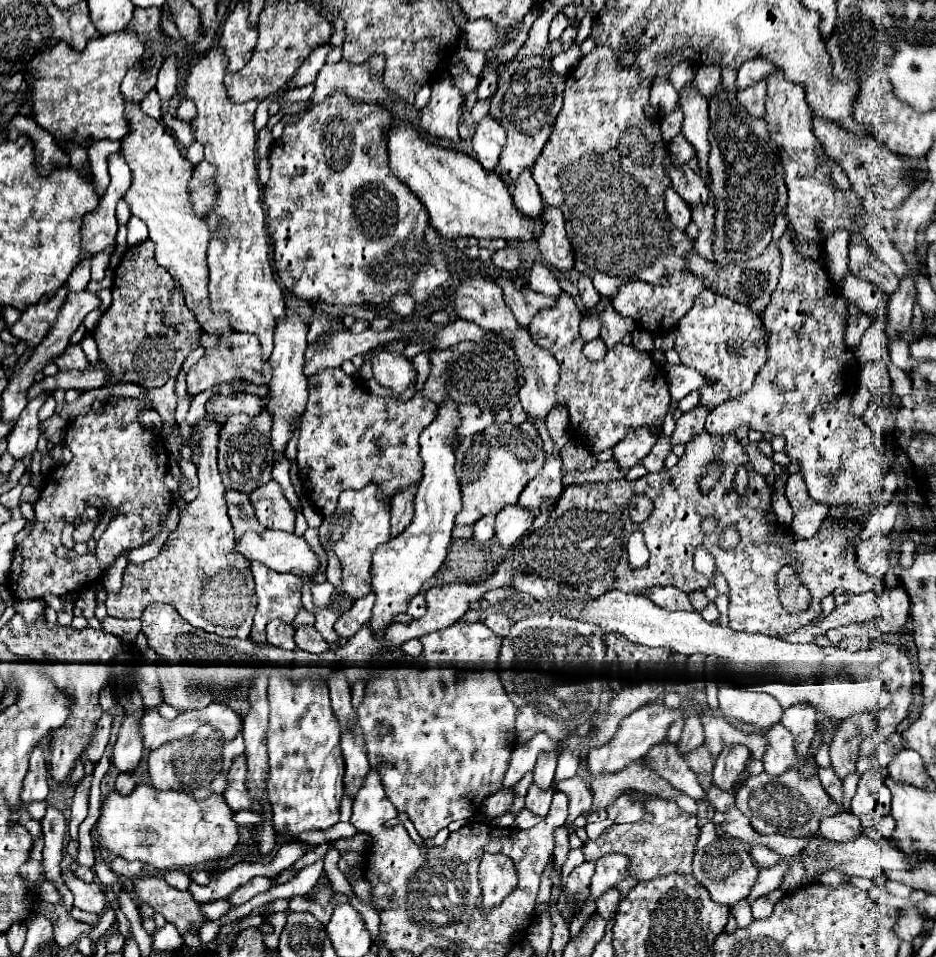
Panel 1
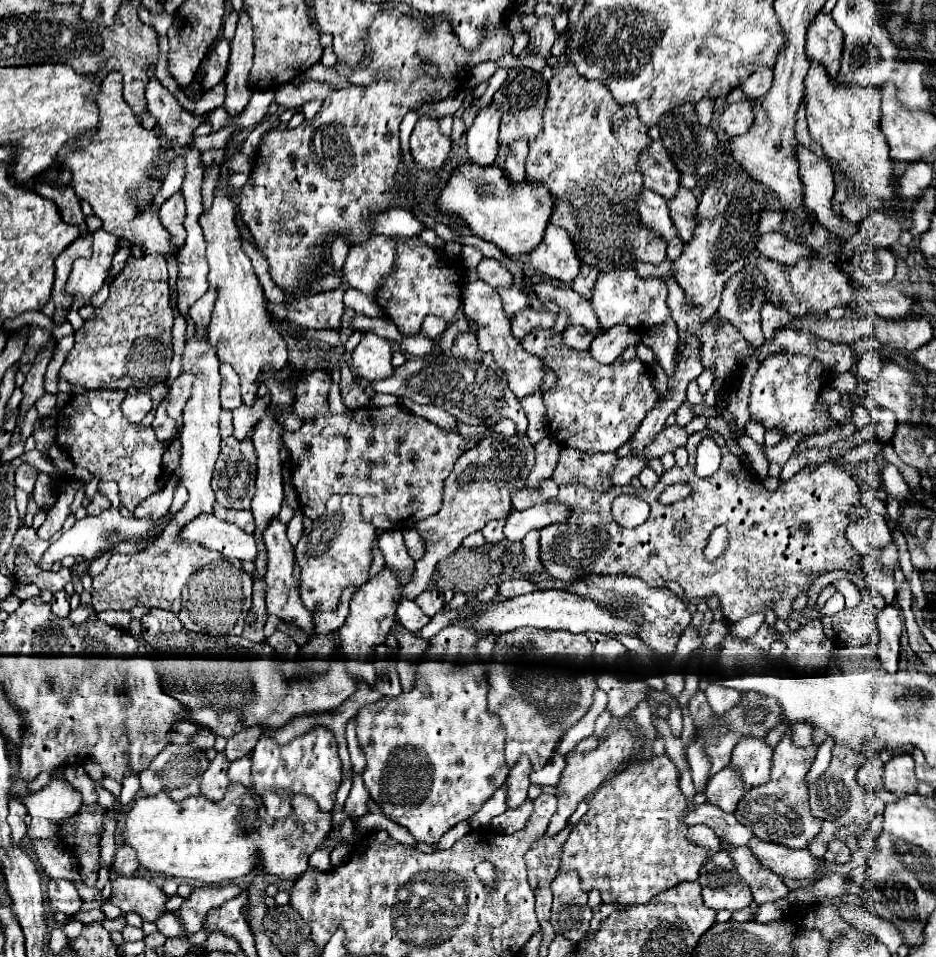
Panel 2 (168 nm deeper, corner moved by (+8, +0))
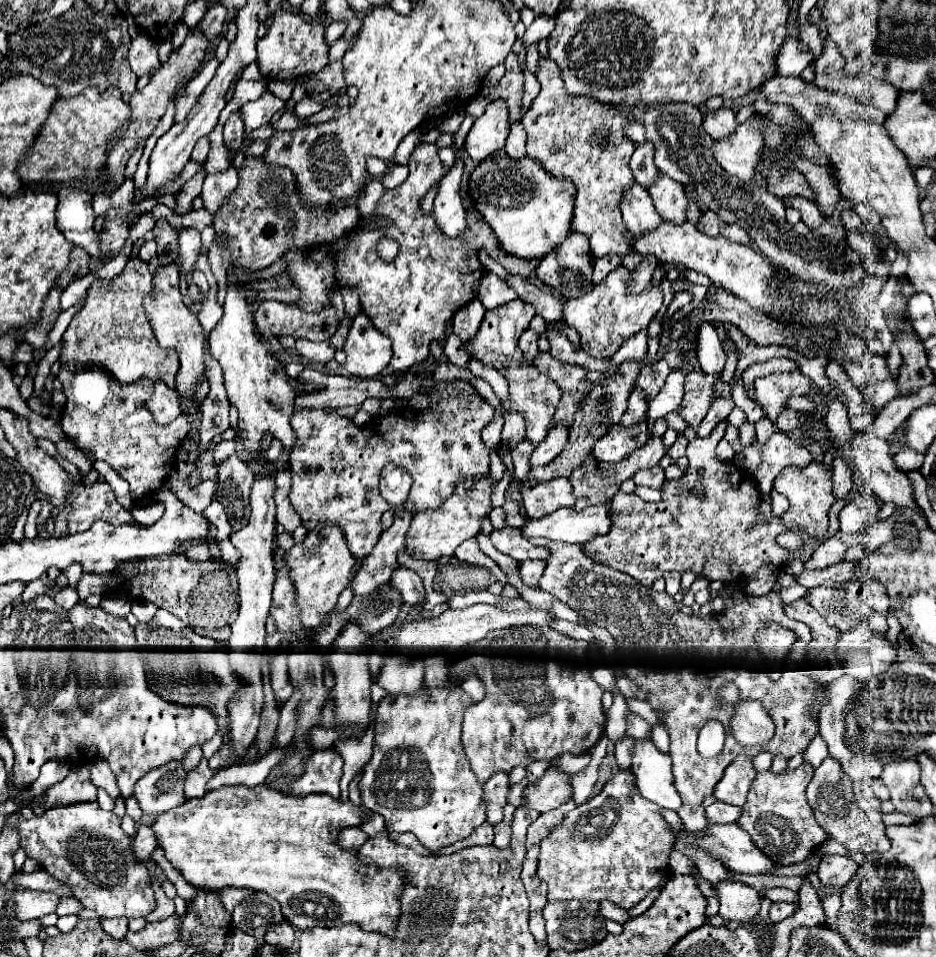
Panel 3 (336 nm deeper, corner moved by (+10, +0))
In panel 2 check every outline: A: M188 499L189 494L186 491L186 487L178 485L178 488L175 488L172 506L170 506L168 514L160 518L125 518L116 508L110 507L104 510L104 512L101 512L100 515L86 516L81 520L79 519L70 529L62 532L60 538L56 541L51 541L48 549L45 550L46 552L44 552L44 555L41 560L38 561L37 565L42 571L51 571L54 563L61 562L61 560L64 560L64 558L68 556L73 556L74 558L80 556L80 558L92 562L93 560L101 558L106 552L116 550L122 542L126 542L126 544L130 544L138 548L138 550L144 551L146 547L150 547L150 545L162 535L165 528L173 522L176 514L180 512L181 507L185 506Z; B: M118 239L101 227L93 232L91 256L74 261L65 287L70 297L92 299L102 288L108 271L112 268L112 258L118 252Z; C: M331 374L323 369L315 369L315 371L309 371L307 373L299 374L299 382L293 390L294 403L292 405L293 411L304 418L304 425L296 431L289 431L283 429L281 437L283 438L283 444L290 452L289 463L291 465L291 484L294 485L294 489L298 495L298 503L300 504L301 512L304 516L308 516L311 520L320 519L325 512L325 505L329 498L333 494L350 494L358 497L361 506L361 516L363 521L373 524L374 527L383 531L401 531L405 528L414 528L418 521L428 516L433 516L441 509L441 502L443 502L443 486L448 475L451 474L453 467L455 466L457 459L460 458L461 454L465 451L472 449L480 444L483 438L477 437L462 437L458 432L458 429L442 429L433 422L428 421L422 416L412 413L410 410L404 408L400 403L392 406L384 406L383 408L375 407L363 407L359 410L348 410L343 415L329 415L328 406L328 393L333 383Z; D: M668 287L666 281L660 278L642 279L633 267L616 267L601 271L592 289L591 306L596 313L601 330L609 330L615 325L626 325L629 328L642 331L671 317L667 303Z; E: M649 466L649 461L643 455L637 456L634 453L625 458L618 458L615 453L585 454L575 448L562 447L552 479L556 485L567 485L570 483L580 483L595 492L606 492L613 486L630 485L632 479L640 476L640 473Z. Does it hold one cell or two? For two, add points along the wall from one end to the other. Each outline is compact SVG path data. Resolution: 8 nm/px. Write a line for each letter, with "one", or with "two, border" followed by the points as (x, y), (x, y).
A: one
B: one
C: one
D: one
E: two, border (619, 458), (610, 476), (610, 480), (615, 485)

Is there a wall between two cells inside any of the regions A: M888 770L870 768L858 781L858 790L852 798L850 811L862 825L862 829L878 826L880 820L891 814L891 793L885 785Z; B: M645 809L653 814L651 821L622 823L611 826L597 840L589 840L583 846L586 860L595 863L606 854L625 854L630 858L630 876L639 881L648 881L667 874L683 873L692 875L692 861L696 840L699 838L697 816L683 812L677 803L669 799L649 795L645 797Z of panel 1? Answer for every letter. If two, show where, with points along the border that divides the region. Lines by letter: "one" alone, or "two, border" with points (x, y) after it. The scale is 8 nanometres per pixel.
A: one
B: one

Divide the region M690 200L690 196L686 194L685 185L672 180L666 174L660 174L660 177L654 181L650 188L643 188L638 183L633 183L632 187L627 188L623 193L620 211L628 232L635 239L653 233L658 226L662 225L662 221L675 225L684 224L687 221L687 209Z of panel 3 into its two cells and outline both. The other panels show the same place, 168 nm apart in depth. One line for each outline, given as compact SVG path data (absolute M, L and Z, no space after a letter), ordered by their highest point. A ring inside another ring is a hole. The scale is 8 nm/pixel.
M660 174L654 184L647 189L663 221L675 225L687 221L687 209L691 198L686 194L685 185L672 180L666 174Z
M633 183L632 187L624 191L620 211L634 239L645 237L662 225L663 219L656 211L648 189L641 184Z

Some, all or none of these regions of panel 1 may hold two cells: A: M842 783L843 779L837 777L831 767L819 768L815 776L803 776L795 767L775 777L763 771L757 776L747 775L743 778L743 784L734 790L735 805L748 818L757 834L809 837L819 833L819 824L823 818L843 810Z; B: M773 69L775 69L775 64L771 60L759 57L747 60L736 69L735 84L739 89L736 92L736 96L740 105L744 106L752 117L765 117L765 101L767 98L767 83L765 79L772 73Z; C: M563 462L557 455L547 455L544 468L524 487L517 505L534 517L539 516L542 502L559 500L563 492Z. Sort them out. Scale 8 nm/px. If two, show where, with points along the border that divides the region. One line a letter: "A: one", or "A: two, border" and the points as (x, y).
A: two, border (817, 775), (823, 789), (840, 807)
B: two, border (764, 81), (758, 80), (739, 89)
C: one

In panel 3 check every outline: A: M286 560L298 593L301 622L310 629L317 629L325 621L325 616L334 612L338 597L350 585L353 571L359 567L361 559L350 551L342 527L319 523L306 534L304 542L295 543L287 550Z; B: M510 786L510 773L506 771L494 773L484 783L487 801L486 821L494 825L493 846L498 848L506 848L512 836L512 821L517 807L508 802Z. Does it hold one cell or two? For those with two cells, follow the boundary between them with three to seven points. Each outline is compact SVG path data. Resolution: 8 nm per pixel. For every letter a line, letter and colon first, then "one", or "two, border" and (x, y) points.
A: one
B: two, border (509, 803), (503, 808), (502, 819), (494, 825)

